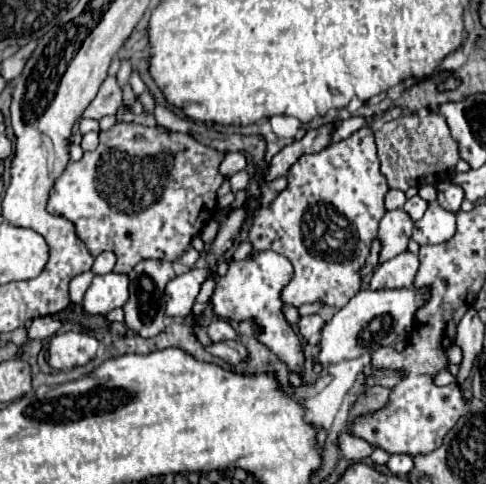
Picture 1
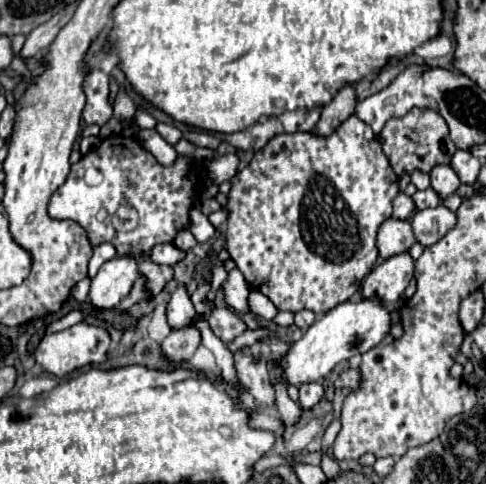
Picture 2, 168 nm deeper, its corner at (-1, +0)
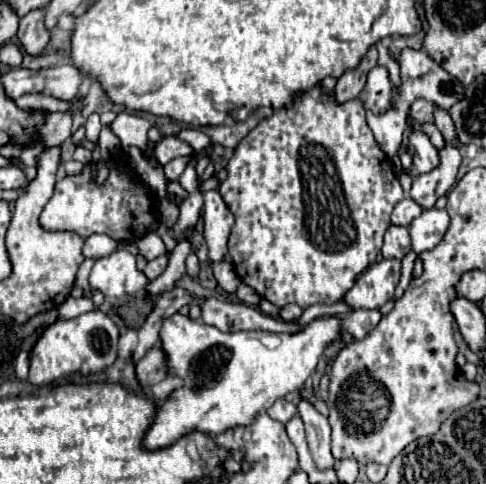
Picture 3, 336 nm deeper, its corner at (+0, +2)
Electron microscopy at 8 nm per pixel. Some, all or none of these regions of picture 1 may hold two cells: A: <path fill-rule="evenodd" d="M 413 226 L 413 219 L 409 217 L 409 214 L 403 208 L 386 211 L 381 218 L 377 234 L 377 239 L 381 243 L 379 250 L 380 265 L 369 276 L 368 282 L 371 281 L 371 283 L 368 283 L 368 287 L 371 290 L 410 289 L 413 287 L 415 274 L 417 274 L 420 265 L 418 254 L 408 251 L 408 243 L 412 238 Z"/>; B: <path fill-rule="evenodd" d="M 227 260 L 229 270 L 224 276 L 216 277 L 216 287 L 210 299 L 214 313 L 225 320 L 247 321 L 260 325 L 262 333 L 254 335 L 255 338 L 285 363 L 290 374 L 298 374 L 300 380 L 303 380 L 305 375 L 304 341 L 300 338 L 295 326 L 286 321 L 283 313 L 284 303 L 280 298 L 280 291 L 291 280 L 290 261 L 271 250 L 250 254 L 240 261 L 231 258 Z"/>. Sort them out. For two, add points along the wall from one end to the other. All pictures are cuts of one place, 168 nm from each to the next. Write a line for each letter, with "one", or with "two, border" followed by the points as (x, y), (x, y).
A: two, border (407, 250), (393, 256), (380, 263)
B: one

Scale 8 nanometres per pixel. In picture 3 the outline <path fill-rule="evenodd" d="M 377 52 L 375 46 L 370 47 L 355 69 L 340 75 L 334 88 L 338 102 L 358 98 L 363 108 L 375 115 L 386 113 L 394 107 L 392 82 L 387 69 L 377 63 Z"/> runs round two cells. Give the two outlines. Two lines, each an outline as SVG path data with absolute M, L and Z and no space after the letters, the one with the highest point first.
M375 46L370 47L355 69L349 69L340 75L334 88L338 102L343 103L358 98L361 89L365 87L367 73L378 64L377 52Z
M379 64L367 73L365 87L361 89L361 93L358 95L358 99L363 103L365 110L380 115L394 107L393 87L389 78L387 69Z

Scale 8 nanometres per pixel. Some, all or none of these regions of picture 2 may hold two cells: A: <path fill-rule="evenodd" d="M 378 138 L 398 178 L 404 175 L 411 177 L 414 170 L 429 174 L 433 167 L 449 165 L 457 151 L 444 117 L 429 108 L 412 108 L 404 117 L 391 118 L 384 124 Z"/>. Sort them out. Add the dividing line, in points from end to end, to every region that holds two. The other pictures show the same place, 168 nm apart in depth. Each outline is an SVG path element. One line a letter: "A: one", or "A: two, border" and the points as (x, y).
A: one

